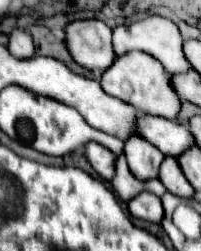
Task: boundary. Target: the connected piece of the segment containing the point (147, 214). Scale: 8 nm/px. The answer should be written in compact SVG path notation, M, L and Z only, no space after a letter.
M141 192L141 194L137 194L129 202L129 212L135 218L141 218L141 220L147 220L147 222L155 222L157 224L163 218L163 204L161 204L161 200L155 194Z

